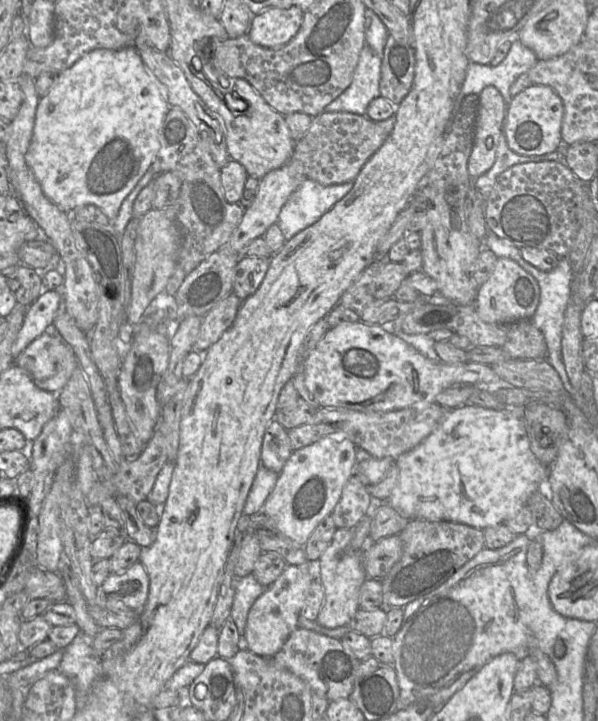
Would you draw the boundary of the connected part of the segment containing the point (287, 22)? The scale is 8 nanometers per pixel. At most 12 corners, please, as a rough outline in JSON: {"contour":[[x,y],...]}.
{"contour":[[270,7],[255,14],[248,35],[280,48],[298,32],[304,11]]}

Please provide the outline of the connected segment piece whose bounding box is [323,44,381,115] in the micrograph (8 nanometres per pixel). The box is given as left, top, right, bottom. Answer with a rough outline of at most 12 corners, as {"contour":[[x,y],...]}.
{"contour":[[364,45],[350,85],[323,112],[365,115],[381,57]]}

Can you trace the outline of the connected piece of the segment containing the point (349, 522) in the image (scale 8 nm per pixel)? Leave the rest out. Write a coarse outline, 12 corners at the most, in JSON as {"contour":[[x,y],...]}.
{"contour":[[359,475],[345,484],[330,514],[337,528],[352,529],[371,509]]}

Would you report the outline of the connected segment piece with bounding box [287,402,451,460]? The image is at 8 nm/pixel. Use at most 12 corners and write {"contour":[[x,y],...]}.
{"contour":[[437,402],[384,413],[318,408],[287,431],[292,451],[345,437],[397,459],[451,409]]}

